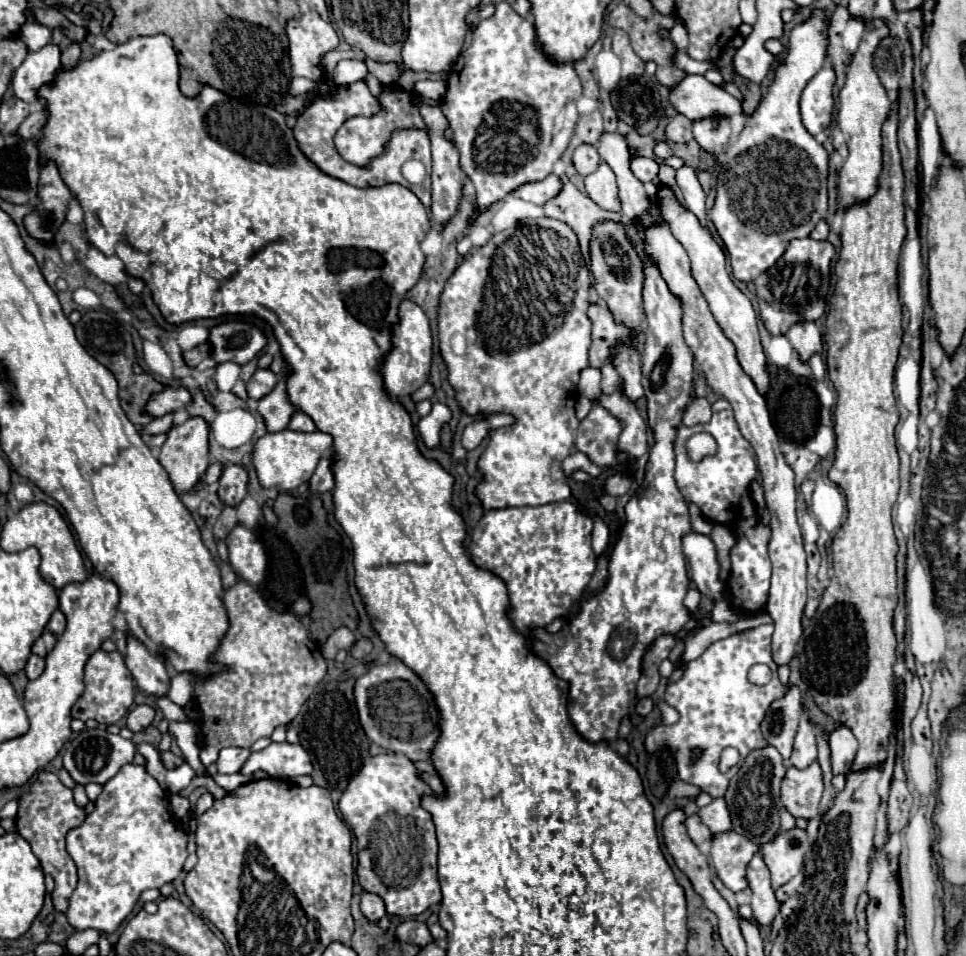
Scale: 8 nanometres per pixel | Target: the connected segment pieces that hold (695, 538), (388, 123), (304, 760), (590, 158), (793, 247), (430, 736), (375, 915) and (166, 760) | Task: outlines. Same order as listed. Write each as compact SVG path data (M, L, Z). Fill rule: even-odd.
M689 532L681 540L683 554L689 564L691 580L697 584L697 590L705 594L707 598L715 600L725 600L725 586L719 580L719 562L717 562L717 552L715 544L711 542L709 536L699 534L699 532Z
M385 86L379 94L379 112L373 114L371 118L365 118L365 116L349 118L335 134L335 148L343 160L355 166L367 166L371 158L377 158L379 154L383 154L387 142L391 140L391 134L399 130L427 130L427 124L419 114L415 94L409 94L397 86Z
M271 742L265 750L253 752L251 758L247 758L241 774L253 774L255 770L265 770L273 778L295 778L311 774L313 766L309 762L309 754L299 744Z
M581 144L581 146L575 148L575 152L573 152L573 164L575 164L575 168L577 168L577 172L579 172L581 176L587 176L587 174L595 172L597 166L599 166L599 162L601 162L601 158L599 158L595 146Z
M811 238L791 240L785 254L755 280L755 290L761 306L765 328L771 334L785 334L791 324L803 320L817 320L825 312L825 296L829 290L829 264L835 248L829 242Z
M405 664L371 666L355 680L355 704L359 722L371 742L387 750L405 754L411 762L429 760L433 744L439 738L439 710L423 680Z
M363 894L361 898L361 912L365 914L365 918L369 922L379 922L387 912L385 912L385 904L377 894Z
M159 750L159 756L161 756L163 766L169 768L169 770L173 770L173 768L177 768L177 766L181 766L181 764L185 762L181 756L175 756L173 752L161 752L161 750Z

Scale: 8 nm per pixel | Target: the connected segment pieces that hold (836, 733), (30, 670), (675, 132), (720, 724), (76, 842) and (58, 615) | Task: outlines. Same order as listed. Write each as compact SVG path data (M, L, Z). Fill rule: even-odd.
M839 726L829 736L829 746L831 746L833 774L847 774L847 770L851 768L855 760L855 752L857 752L857 740L853 732L845 726Z
M31 654L31 656L27 658L27 664L25 664L25 674L27 674L27 678L29 678L29 680L35 680L35 678L41 676L43 670L45 670L45 660L39 658L39 656L35 656L35 654Z
M673 116L665 126L665 134L671 142L691 142L691 122L685 116Z
M759 626L735 634L731 638L713 642L699 658L685 666L681 680L665 690L665 702L679 712L679 722L673 726L653 726L645 736L645 750L653 754L665 744L673 750L677 762L677 774L681 780L699 786L703 792L719 798L729 786L729 778L737 772L737 766L729 772L719 770L719 756L725 748L733 746L741 758L747 758L751 750L767 746L761 734L761 722L775 698L783 698L785 688L779 682L777 664L771 658L771 634L773 626ZM753 664L767 664L773 670L773 678L765 686L755 686L747 680L747 672ZM703 748L697 762L691 762L691 750Z
M127 764L115 778L103 784L103 792L95 800L93 812L85 816L85 822L67 832L67 852L79 870L79 884L69 900L67 920L75 930L99 930L103 934L113 934L119 924L133 912L143 890L161 888L173 882L187 860L189 834L169 812L169 794L159 786L159 782L145 770L145 766Z
M55 610L55 612L51 614L51 618L49 618L49 622L47 622L47 630L49 630L51 634L55 634L55 636L63 634L63 630L65 630L65 616L63 616L61 610Z

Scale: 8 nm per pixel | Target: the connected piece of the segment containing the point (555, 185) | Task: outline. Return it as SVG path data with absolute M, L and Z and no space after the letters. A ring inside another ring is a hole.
M549 174L545 180L541 182L533 182L533 184L525 184L519 190L515 190L511 196L527 200L535 206L545 206L551 198L555 198L555 194L559 194L559 190L563 190L563 182L557 174Z

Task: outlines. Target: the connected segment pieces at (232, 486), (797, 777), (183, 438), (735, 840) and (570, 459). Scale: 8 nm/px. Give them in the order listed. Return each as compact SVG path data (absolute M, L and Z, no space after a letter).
M227 464L219 478L217 494L225 506L237 506L247 496L247 472L241 466Z
M813 762L805 770L795 766L787 768L781 782L781 802L795 818L815 818L819 812L819 800L823 794L823 778L819 762Z
M189 418L181 426L173 426L167 432L167 440L159 450L159 462L169 472L169 478L175 486L179 496L193 492L195 484L203 478L207 466L211 464L209 458L209 426L203 418Z
M735 830L713 834L711 838L711 864L719 880L733 892L747 888L745 868L759 852L759 844L743 838Z
M581 452L570 454L563 462L562 468L565 475L570 476L577 470L587 472L591 477L599 476L603 469L593 464L587 456Z

